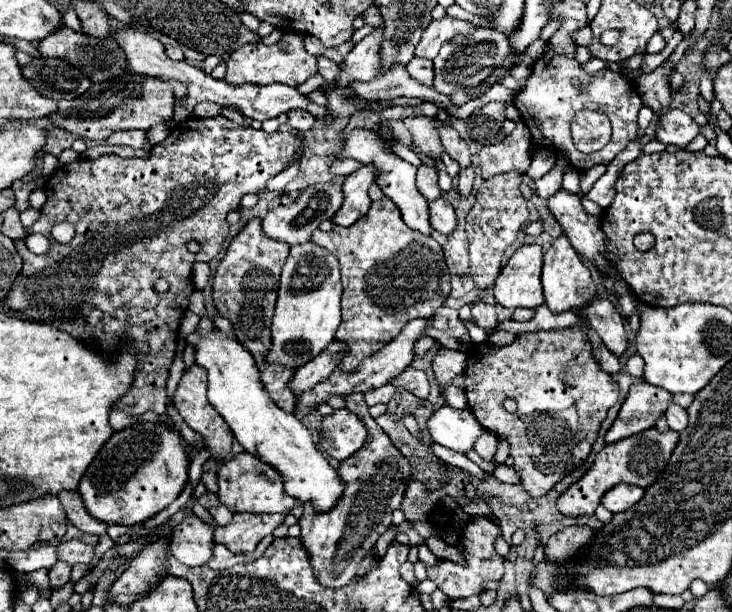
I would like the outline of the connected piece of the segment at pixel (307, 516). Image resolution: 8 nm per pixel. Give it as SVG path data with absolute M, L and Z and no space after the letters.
M349 393L345 403L351 411L365 421L369 429L367 443L349 459L339 463L339 477L345 483L345 491L329 511L315 511L315 507L307 501L303 505L303 515L299 519L301 525L301 541L311 551L311 565L321 585L329 585L339 589L355 577L357 567L375 547L379 535L391 527L391 515L395 509L401 509L407 483L411 481L411 463L401 451L391 443L389 435L375 423L369 415L369 407L365 405L363 393Z

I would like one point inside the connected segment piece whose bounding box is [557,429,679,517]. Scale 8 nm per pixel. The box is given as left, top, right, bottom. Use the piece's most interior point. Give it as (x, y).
(639, 460)

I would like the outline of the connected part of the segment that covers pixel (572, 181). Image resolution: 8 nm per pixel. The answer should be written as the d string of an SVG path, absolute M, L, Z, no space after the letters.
M569 169L567 175L563 177L563 189L571 191L571 193L579 193L579 173L575 169Z

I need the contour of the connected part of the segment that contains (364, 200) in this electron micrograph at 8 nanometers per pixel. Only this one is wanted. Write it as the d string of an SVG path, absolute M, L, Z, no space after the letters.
M361 165L357 171L347 175L343 181L343 205L335 213L333 221L343 227L349 227L355 221L359 221L369 211L371 205L369 187L375 181L377 181L377 173L373 165Z

